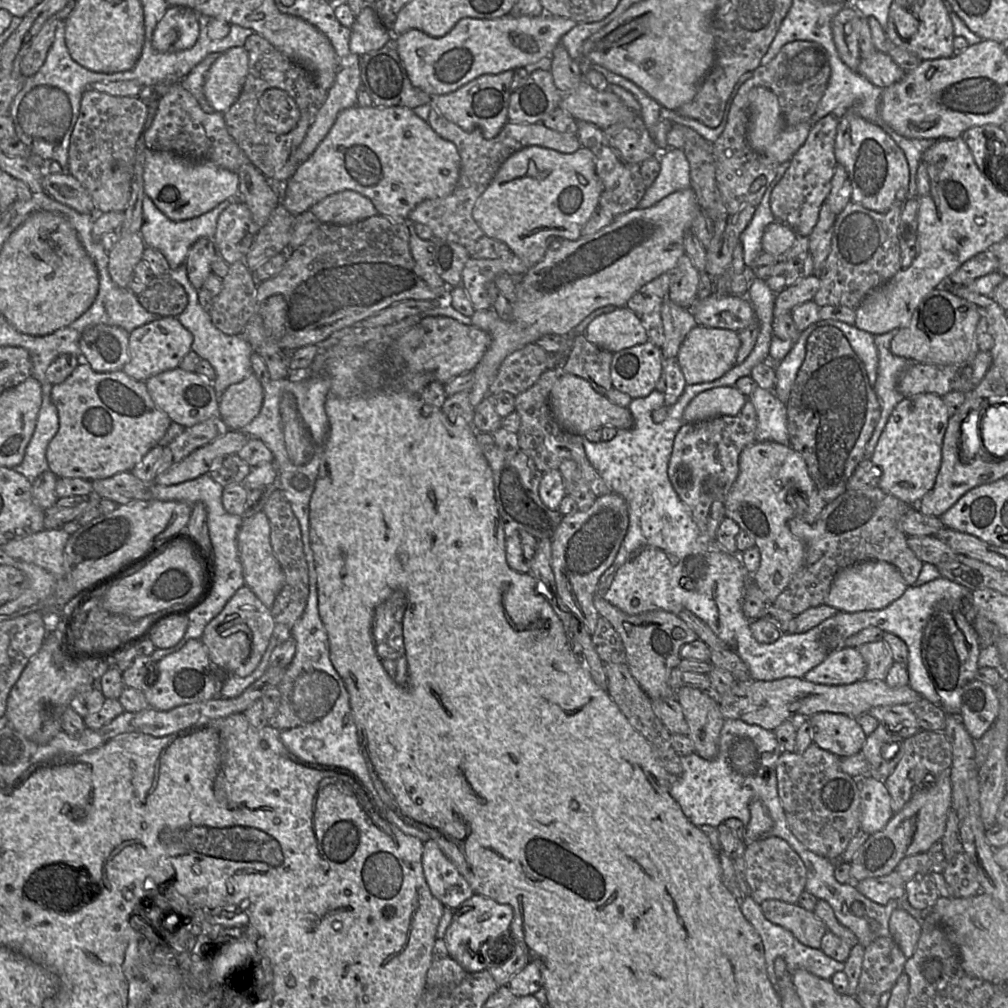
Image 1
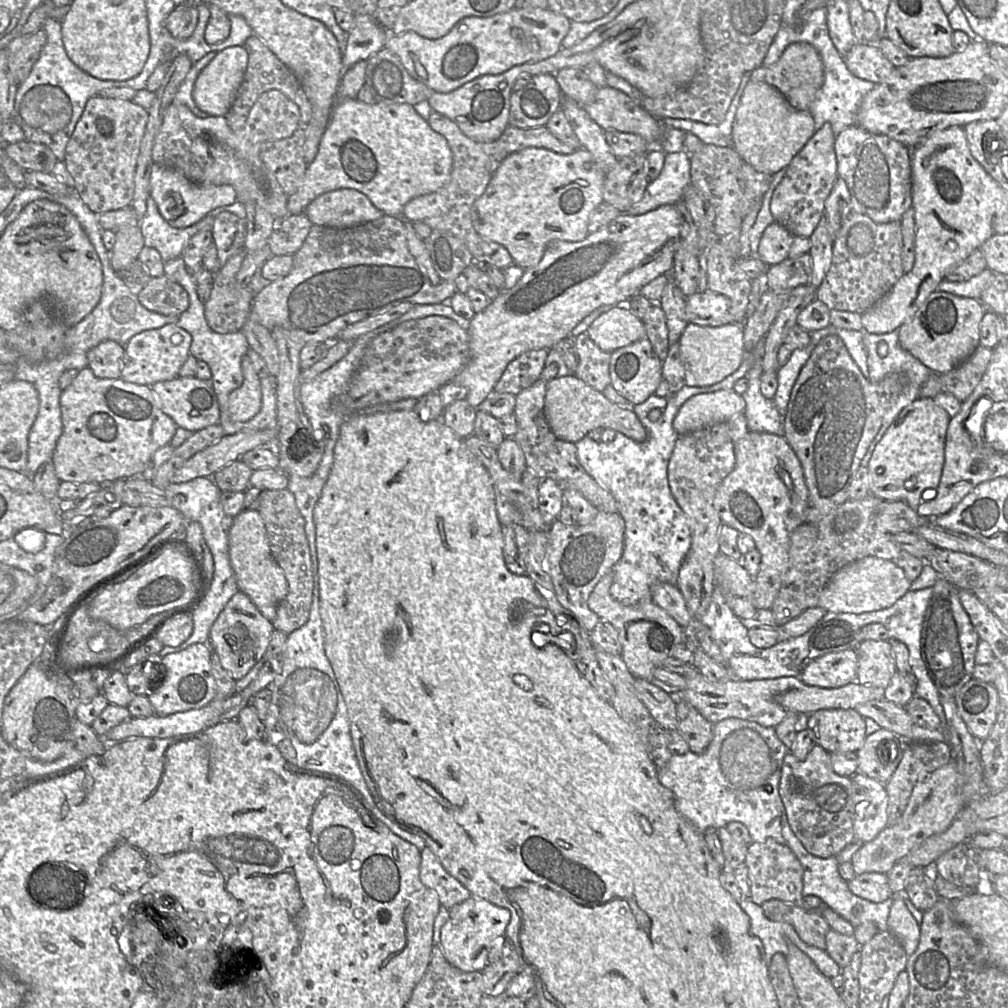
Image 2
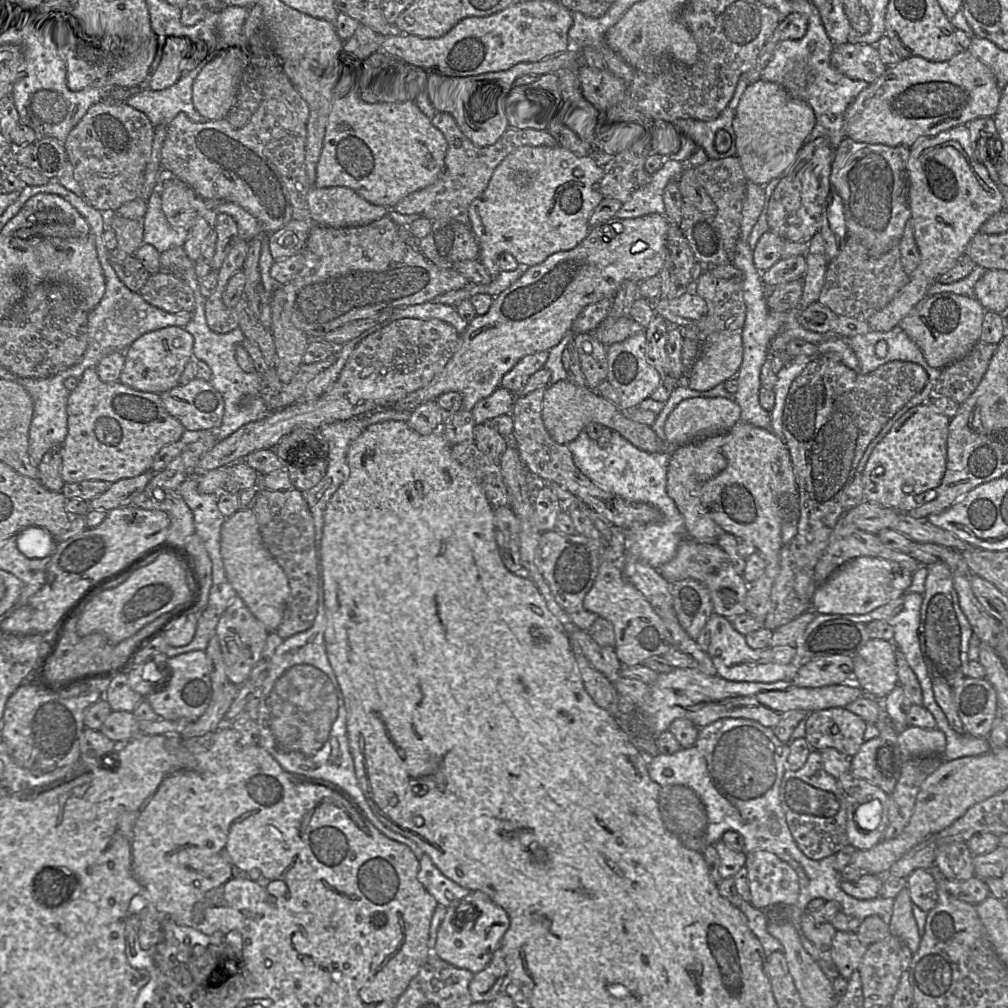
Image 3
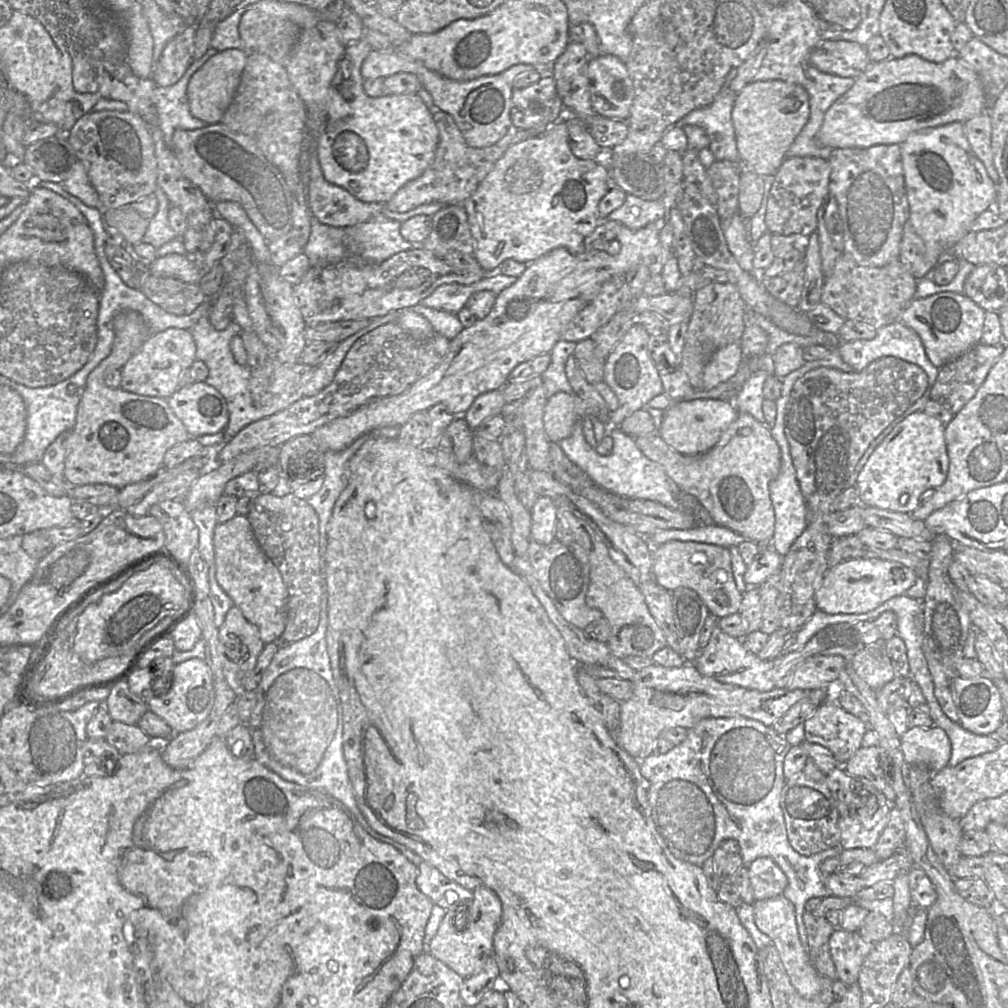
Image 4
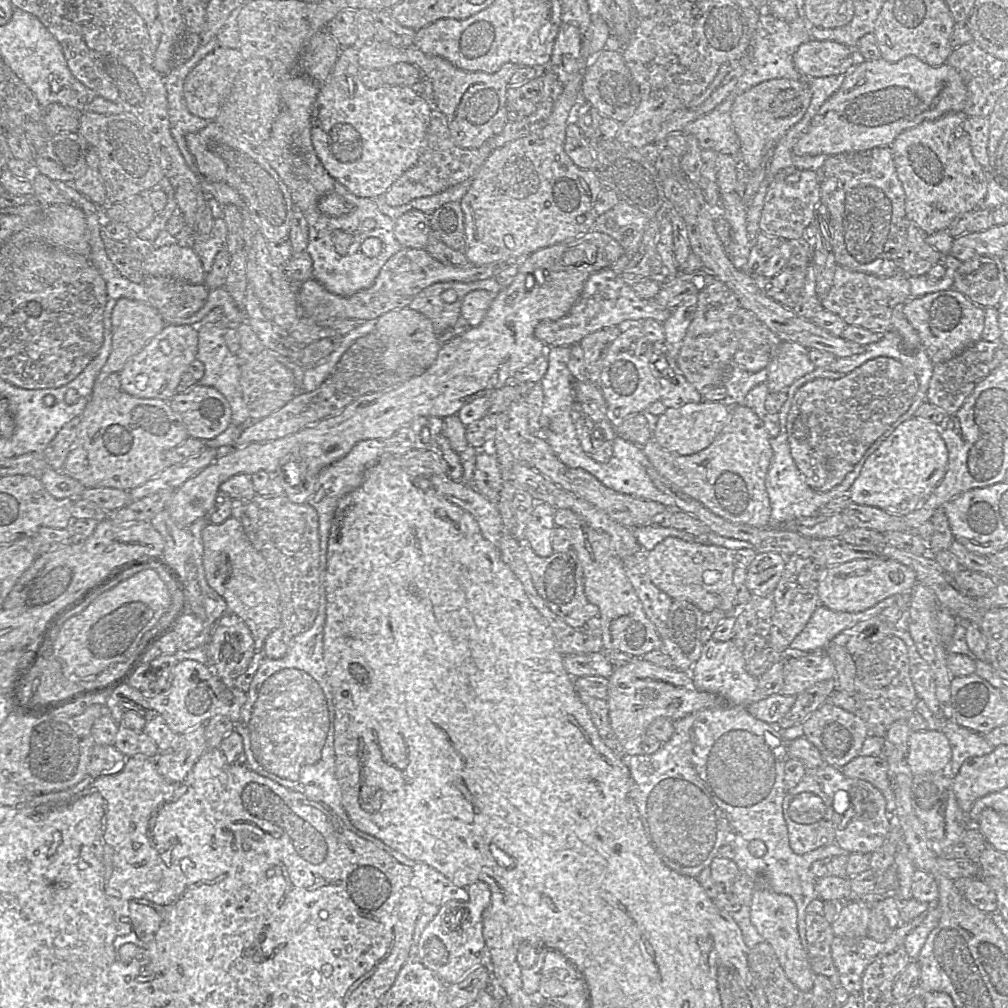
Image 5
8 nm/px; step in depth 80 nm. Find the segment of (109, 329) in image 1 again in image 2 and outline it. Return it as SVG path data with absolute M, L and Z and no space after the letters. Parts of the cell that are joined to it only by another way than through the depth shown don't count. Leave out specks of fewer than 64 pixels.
M106 340L87 353L88 366L102 379L121 377L126 362L125 346L113 340Z

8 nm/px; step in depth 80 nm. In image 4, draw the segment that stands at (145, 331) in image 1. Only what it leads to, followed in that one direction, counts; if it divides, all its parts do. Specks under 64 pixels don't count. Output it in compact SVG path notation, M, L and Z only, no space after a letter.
M168 328L149 336L141 349L135 353L122 368L121 388L138 395L168 399L178 390L182 373L192 367L196 360L196 343L188 329Z

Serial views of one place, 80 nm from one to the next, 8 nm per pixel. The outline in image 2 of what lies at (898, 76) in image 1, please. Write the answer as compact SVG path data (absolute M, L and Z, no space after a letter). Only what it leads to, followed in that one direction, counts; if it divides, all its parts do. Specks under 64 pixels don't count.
M855 43L843 60L854 76L875 84L885 81L894 69L875 44Z

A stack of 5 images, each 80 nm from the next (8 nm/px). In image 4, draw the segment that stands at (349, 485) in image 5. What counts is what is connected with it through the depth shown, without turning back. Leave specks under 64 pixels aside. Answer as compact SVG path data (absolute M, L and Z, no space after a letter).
M365 434L341 451L323 453L324 480L319 491L306 499L317 513L319 536L327 536L327 525L333 508L342 491L349 482L349 461L360 447L370 439Z

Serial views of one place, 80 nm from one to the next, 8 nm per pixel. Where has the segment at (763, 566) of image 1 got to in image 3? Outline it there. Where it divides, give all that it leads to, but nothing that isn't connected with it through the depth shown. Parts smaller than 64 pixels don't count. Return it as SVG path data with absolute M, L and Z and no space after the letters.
M738 421L728 432L723 445L726 468L698 487L698 497L719 530L751 542L765 560L762 575L748 584L746 613L765 619L771 606L772 586L779 573L783 547L781 526L788 516L787 499L797 495L798 487L789 450L771 429Z

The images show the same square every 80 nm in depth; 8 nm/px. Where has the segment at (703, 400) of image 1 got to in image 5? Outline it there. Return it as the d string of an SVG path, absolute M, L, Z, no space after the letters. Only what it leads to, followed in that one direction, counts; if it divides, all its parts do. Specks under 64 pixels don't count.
M722 402L689 403L678 408L667 408L659 416L653 439L665 450L679 455L692 455L706 449L727 424L730 408Z

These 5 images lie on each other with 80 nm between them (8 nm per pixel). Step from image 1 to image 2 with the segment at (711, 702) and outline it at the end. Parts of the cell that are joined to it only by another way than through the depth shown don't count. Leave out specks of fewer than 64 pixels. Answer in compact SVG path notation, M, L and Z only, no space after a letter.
M677 693L670 695L676 703L677 731L687 742L691 752L702 754L712 740L713 724L689 703L678 699Z

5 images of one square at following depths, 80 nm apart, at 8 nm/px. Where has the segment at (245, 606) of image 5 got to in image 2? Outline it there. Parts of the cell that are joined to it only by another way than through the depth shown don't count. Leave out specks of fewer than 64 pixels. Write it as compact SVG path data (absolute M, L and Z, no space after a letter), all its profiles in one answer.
M242 510L233 517L228 532L228 546L239 591L251 599L267 620L274 621L279 603L288 594L288 583L283 569L271 554L265 524L258 510Z

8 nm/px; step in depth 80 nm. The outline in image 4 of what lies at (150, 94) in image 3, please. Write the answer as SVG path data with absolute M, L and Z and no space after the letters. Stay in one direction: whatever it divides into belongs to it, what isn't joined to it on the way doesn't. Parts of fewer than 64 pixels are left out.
M209 48L200 59L191 63L175 84L167 87L156 87L154 92L157 98L158 125L169 148L172 147L173 133L177 129L195 130L208 125L191 114L187 86L192 75L217 53L216 49Z

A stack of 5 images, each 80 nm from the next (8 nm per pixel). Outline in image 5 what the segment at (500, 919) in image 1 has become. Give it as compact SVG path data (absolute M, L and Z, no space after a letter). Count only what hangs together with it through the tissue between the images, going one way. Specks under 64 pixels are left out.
M477 882L463 888L468 891L468 902L447 904L440 907L438 914L426 926L418 942L420 962L447 985L460 983L475 968L488 964L487 947L483 936L483 913L490 904L491 890L484 882Z

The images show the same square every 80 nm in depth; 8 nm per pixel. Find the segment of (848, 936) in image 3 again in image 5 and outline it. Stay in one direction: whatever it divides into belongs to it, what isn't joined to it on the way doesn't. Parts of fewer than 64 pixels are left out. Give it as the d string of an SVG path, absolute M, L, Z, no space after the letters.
M929 909L906 924L899 924L883 942L865 937L834 936L831 943L833 963L838 971L840 985L849 993L860 993L862 975L866 967L878 957L893 953L904 945L905 937L927 917Z

